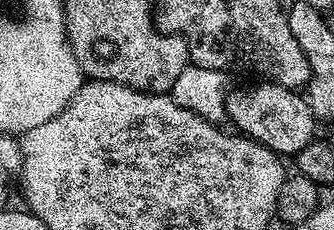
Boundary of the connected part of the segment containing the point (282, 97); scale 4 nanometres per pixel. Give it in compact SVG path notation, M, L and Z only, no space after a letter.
M258 80L255 83L255 86L242 86L239 90L231 89L227 93L226 116L231 123L234 121L233 129L235 131L241 132L253 142L259 142L261 146L266 146L279 156L298 154L300 148L304 148L304 144L315 141L314 125L316 125L316 119L314 113L310 111L309 101L299 91L289 90L281 86L279 82L269 80Z

